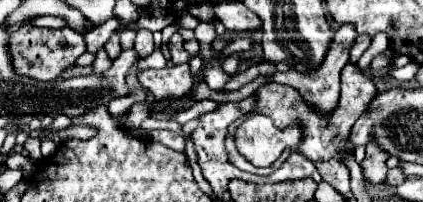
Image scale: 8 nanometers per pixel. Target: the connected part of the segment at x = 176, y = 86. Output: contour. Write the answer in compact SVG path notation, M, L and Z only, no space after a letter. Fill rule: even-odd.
M174 65L174 67L164 67L164 69L148 69L138 73L138 81L144 89L154 93L154 99L178 99L190 93L194 87L194 77L190 73L188 65Z

